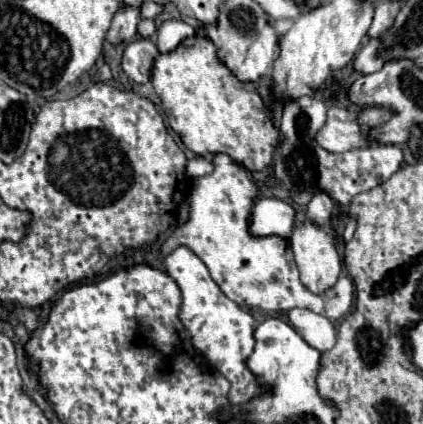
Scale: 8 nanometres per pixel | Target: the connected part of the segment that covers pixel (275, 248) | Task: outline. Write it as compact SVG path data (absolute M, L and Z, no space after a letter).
M229 155L213 157L213 173L197 177L189 187L189 219L179 225L161 245L161 257L167 257L177 247L191 249L209 269L213 281L221 291L241 307L257 307L263 311L289 311L293 307L311 309L329 321L337 321L351 311L353 305L353 281L341 277L335 287L325 295L313 295L303 289L299 271L289 251L289 241L281 237L253 239L247 233L249 211L259 195L251 173Z

